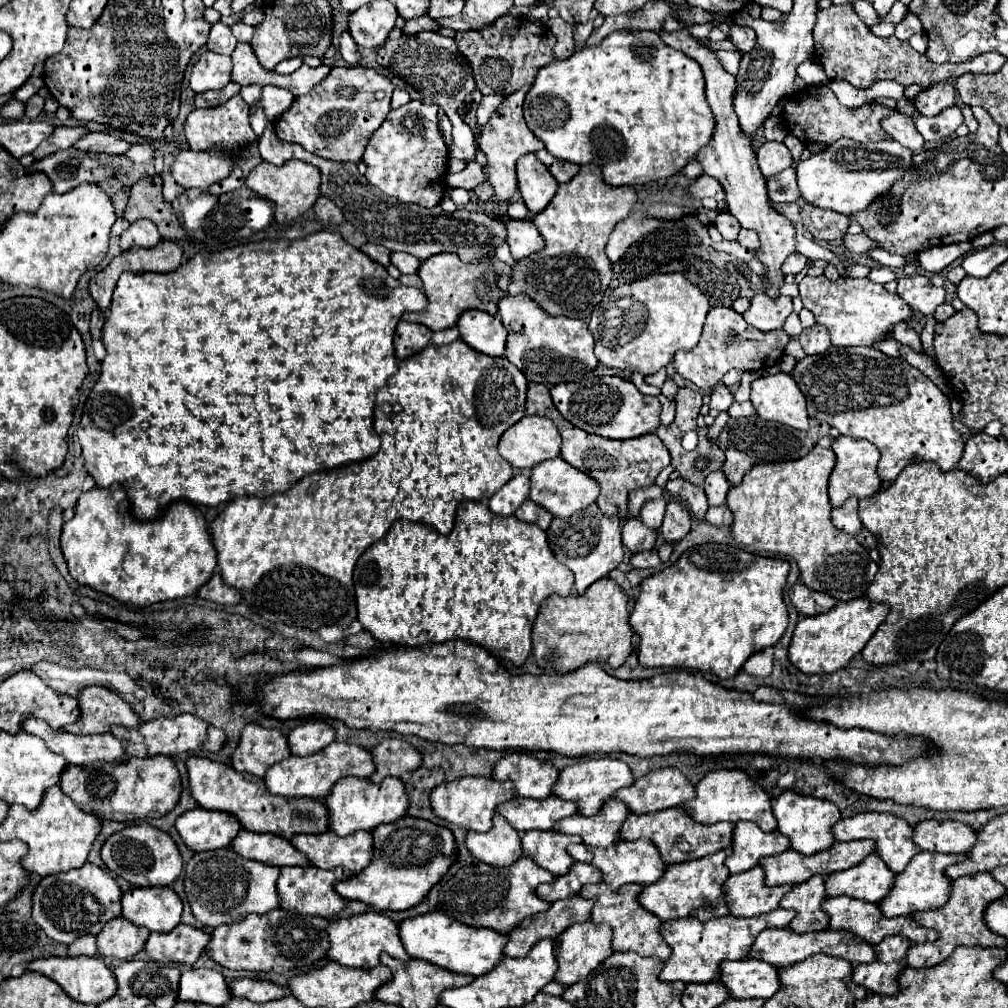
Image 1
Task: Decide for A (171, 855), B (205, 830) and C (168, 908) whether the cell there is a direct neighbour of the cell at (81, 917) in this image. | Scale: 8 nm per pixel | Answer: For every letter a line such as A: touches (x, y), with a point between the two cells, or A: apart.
A: touches (110, 872)
B: apart
C: touches (120, 904)

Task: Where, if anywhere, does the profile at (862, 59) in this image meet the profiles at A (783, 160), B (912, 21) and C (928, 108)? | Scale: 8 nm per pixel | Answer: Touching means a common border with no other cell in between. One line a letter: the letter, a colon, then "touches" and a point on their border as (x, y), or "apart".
A: apart
B: touches (900, 38)
C: touches (936, 82)

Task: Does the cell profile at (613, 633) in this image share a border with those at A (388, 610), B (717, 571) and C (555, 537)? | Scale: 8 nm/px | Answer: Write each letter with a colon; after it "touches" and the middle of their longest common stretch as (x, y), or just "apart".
A: touches (537, 615)
B: touches (628, 621)
C: touches (591, 585)

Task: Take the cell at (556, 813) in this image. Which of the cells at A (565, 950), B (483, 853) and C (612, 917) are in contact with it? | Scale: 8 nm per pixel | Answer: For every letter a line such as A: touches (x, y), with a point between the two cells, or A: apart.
A: apart
B: touches (508, 822)
C: apart

